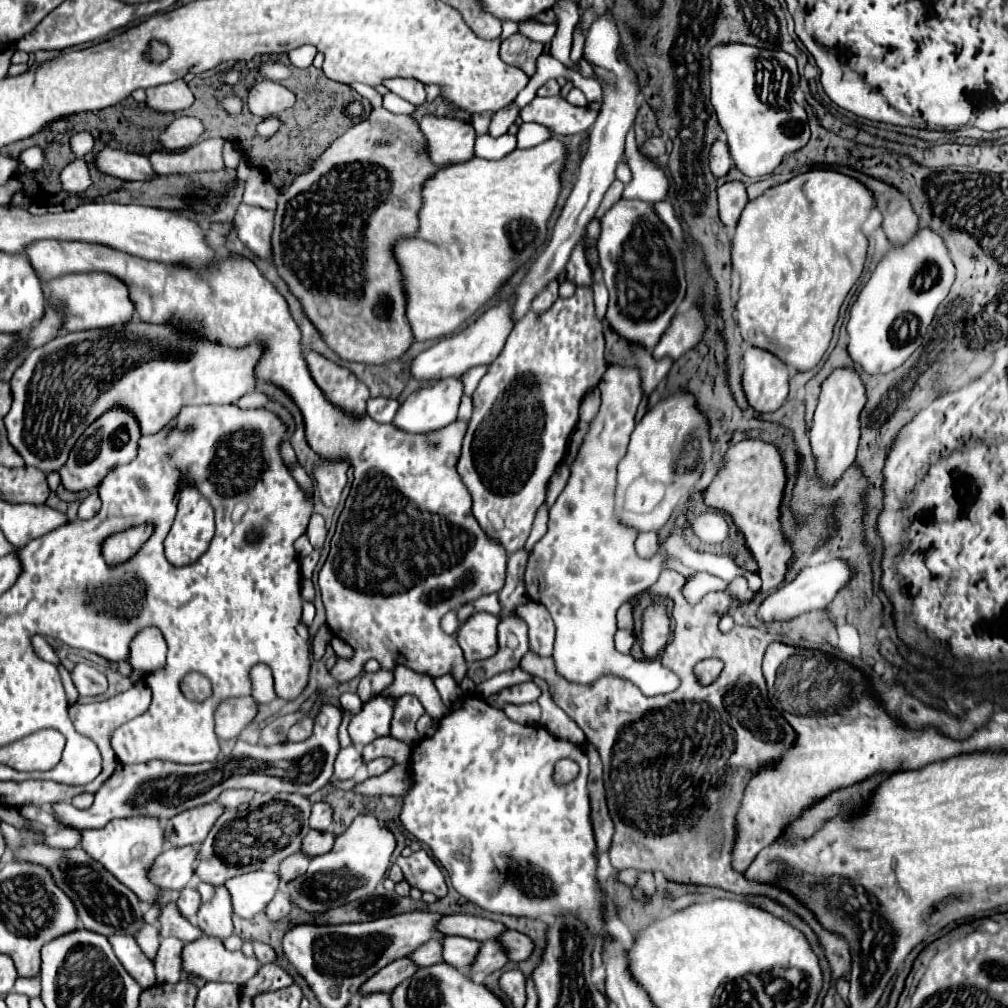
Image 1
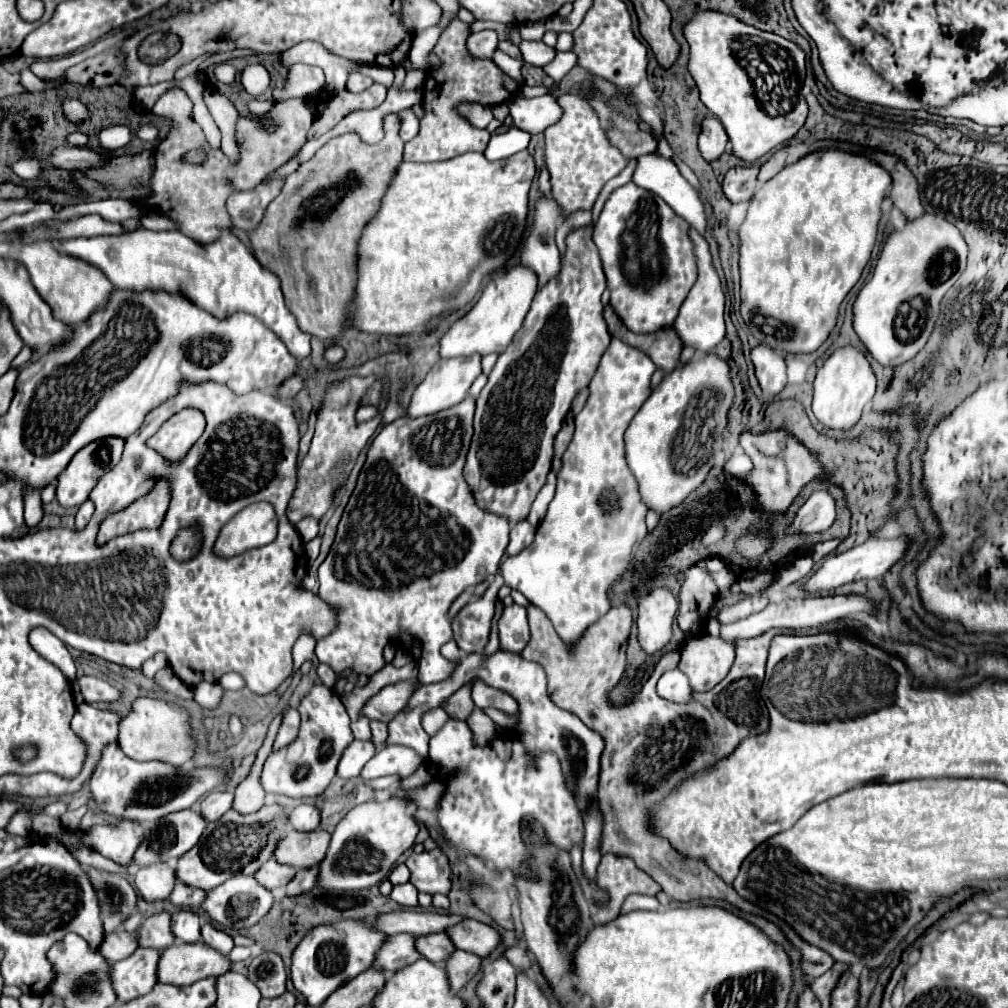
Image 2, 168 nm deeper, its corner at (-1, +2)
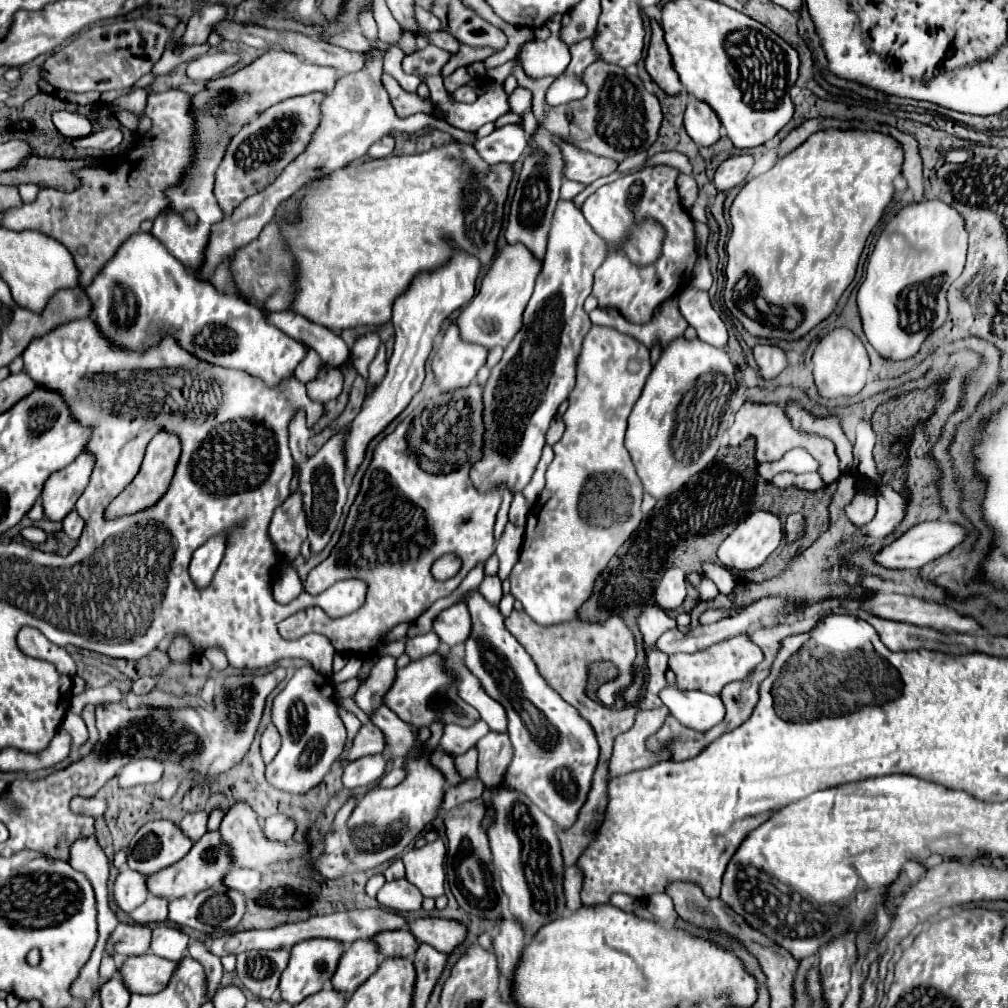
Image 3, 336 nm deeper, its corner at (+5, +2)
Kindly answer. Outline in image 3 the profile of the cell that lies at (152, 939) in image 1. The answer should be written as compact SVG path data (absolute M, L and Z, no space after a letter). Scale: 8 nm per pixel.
M104 955L104 957L102 957L102 963L100 963L100 983L108 981L108 979L112 979L112 977L116 977L116 975L118 975L118 969L116 969L114 959L108 957L108 955Z

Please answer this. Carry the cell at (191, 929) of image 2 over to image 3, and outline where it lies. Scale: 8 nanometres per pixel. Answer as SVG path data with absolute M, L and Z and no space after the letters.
M158 925L152 929L150 953L168 961L180 961L180 957L184 957L184 949L188 947L188 941L190 937L184 931Z

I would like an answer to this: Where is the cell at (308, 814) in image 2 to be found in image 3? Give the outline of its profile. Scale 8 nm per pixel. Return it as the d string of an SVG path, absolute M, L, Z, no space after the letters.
M272 815L264 821L262 825L264 829L264 835L270 839L270 841L288 841L294 837L296 833L296 827L294 823L286 817L286 815Z

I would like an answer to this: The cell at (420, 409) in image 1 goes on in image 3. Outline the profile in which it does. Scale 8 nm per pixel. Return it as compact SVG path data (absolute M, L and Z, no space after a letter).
M452 321L444 333L442 345L432 359L436 383L442 387L442 391L460 389L476 379L476 373L480 367L484 367L486 359L488 349L476 343L462 341L456 321Z

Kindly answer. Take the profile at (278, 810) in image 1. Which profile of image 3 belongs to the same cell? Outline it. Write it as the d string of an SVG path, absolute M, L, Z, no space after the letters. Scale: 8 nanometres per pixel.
M212 831L212 833L206 833L200 841L196 841L196 845L188 851L188 855L184 859L180 859L176 865L150 875L146 879L146 887L152 897L164 897L164 899L186 897L190 893L196 895L204 889L220 883L220 877L226 875L226 871L230 867L232 865L228 865L228 849L224 849L224 845L220 845L220 833Z

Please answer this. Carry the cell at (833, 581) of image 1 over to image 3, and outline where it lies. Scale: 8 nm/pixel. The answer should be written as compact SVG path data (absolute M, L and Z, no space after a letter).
M924 521L914 525L906 535L902 535L900 539L896 539L892 545L884 547L874 559L890 569L920 569L926 563L936 561L938 557L950 553L952 549L956 549L964 539L968 537L968 531L964 525L960 523L952 523L952 521Z

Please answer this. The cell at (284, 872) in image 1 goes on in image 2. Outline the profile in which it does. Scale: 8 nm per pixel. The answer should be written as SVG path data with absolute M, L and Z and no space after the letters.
M270 859L270 861L266 861L266 865L262 865L262 867L258 869L256 879L258 879L262 885L266 885L270 891L274 891L274 889L284 887L288 881L292 881L294 875L296 875L296 871L298 871L298 869L292 867L292 865L282 865L282 863Z

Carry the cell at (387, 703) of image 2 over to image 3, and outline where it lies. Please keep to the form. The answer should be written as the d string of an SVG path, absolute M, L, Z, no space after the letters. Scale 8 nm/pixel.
M438 649L432 655L426 655L422 659L410 661L406 667L398 669L396 683L388 691L388 697L384 697L384 703L402 719L408 721L414 727L430 727L434 721L442 721L444 725L454 723L462 727L470 727L476 721L480 721L478 711L460 699L456 689L456 677L452 677L444 665L444 653Z

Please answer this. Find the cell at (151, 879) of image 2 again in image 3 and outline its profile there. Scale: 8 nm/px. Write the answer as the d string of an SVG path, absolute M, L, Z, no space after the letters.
M122 869L120 875L116 877L114 889L112 889L112 897L116 901L116 905L130 913L132 909L136 909L140 903L146 901L148 891L144 889L144 875L132 871L132 869Z

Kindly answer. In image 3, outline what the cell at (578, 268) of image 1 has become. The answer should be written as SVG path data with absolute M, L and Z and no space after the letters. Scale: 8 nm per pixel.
M560 141L560 147L564 149L564 161L566 161L564 177L566 179L574 179L574 181L580 181L584 185L590 185L592 181L616 171L618 163L612 159L584 153L582 149L578 149L566 141Z

